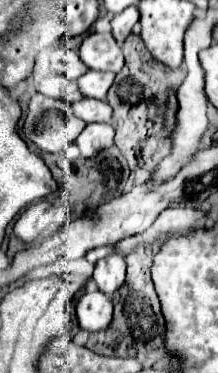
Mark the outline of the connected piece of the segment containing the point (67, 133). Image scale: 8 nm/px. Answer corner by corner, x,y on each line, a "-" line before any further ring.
34,94
24,122
24,136
42,152
58,154
78,138
84,126
86,122
76,118
72,106
64,100

